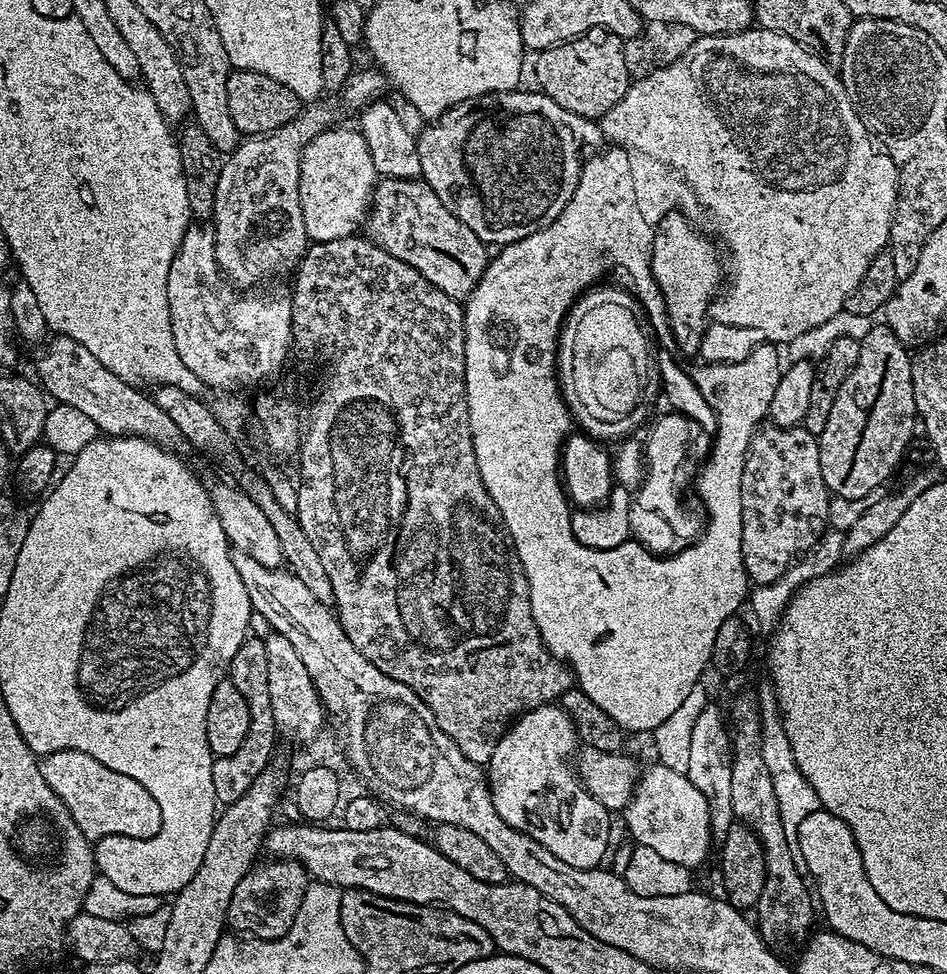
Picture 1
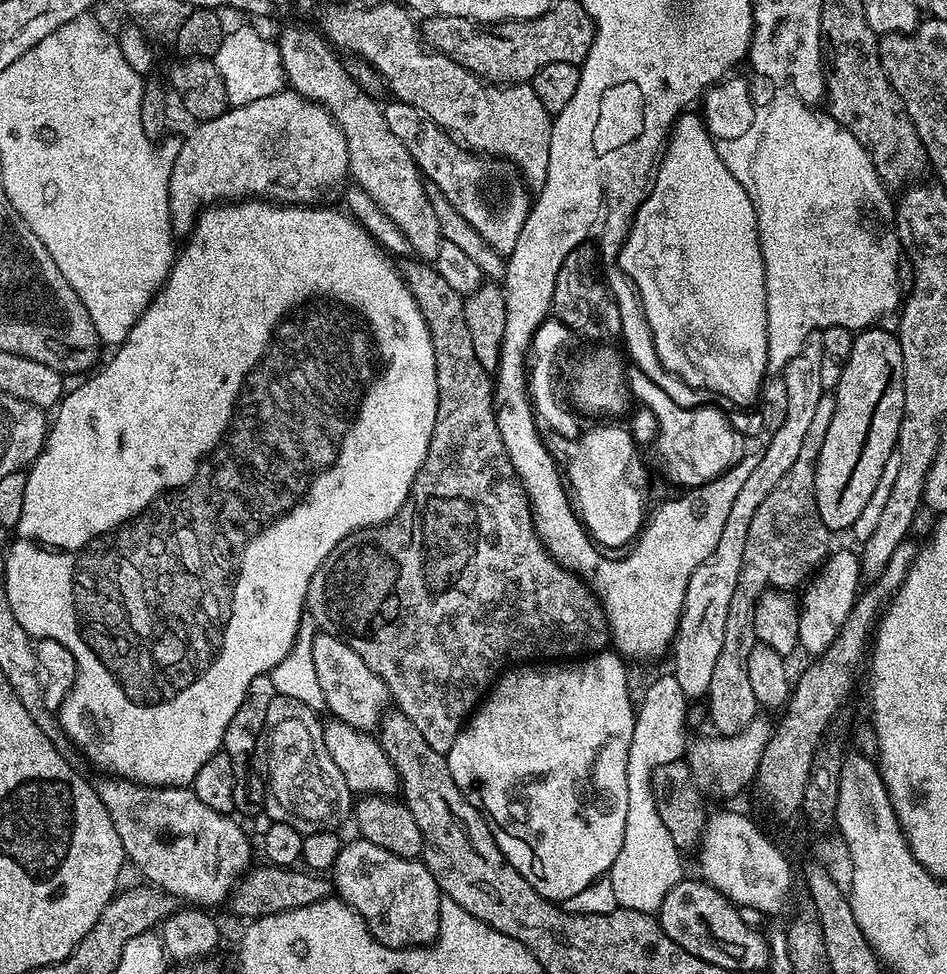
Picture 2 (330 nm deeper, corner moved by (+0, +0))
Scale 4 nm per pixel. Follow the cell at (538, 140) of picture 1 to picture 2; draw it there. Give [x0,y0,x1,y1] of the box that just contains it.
[383,99,530,254]

